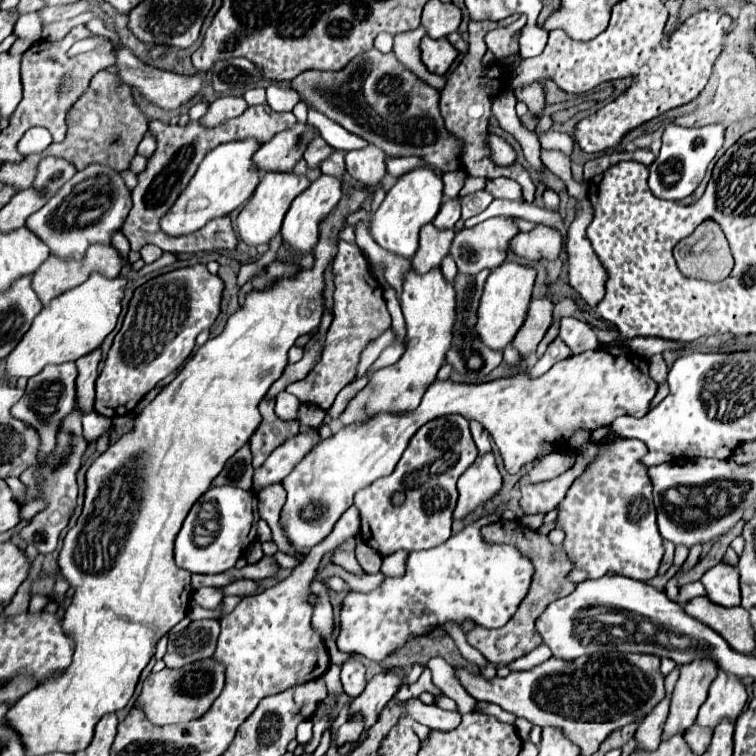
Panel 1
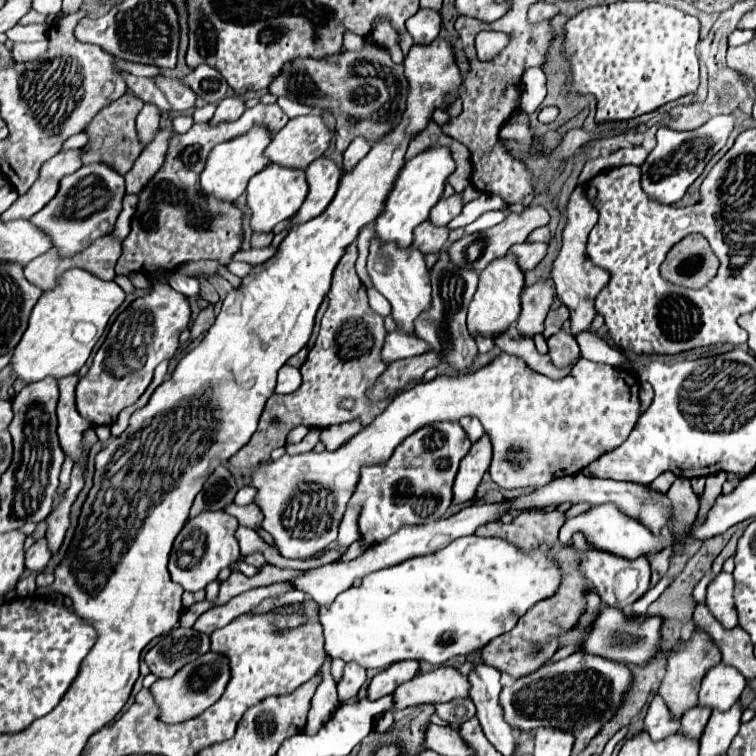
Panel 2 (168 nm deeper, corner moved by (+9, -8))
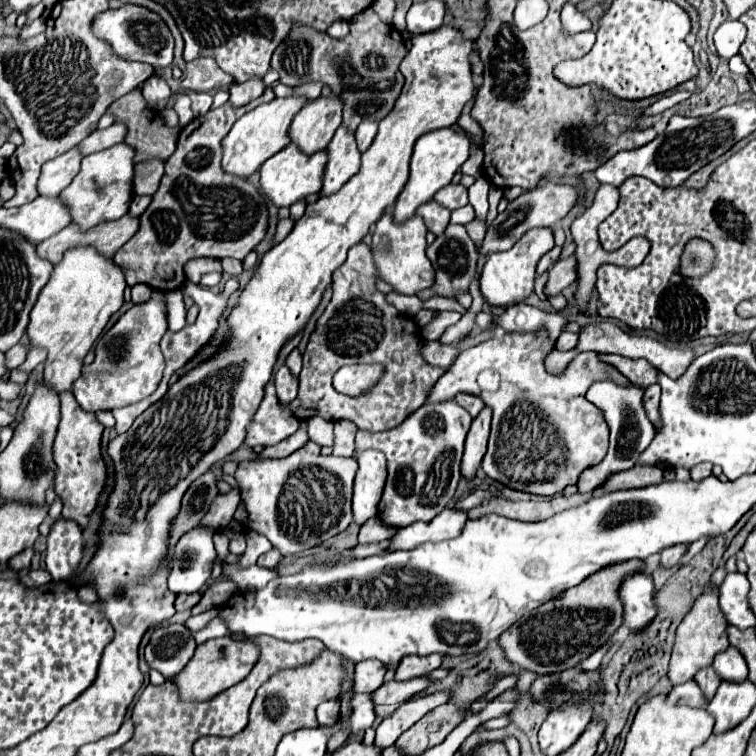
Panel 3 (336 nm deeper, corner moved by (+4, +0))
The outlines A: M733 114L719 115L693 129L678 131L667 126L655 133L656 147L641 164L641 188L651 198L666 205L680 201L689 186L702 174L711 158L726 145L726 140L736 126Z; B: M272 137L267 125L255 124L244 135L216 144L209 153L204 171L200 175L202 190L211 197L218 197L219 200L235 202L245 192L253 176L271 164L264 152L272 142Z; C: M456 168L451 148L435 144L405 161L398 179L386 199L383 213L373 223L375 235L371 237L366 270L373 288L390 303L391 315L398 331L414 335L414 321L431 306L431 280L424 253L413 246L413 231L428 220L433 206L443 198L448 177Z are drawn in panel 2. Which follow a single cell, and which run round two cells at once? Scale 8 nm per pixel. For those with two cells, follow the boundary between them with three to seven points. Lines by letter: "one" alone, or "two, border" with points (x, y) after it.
A: one
B: one
C: two, border (374, 235), (384, 242), (394, 242), (401, 247), (412, 245)

